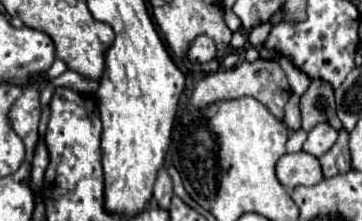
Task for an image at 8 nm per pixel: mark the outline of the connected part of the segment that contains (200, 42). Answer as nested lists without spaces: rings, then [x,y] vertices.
[[[197,36],[189,48],[189,58],[195,62],[195,64],[201,64],[201,62],[209,62],[217,56],[217,46],[215,42],[209,38],[209,36]]]

